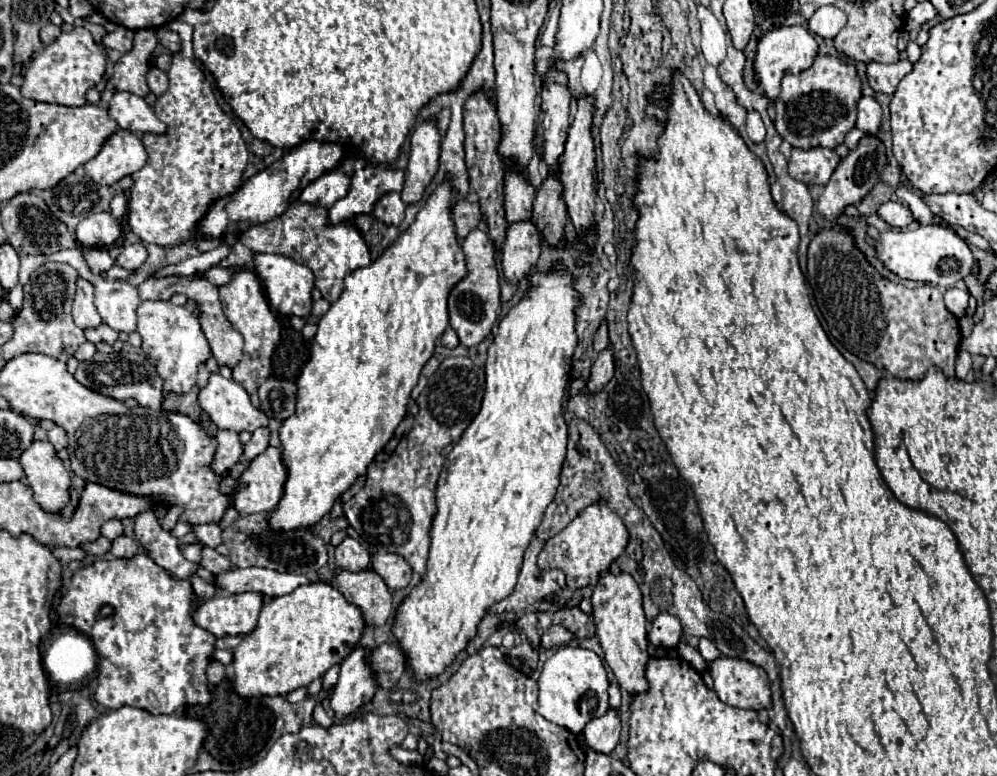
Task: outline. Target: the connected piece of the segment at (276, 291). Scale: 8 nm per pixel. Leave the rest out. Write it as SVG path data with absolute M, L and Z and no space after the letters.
M257 254L253 262L255 262L255 272L259 274L261 282L265 284L267 298L269 298L271 306L277 308L279 314L301 316L301 318L307 318L311 314L311 308L313 308L311 290L313 290L315 280L313 280L313 272L307 266L297 264L295 260L291 260L287 256L275 256L275 254Z

